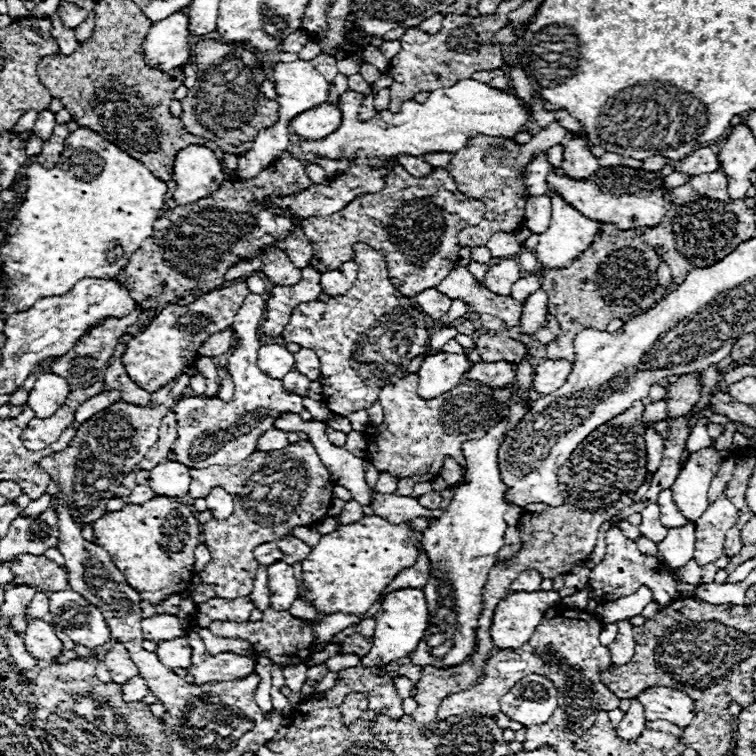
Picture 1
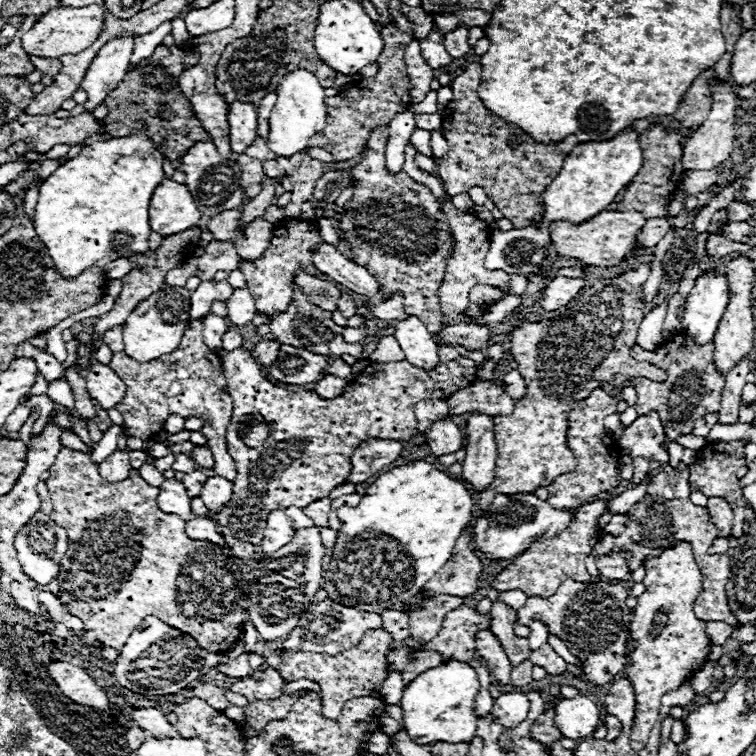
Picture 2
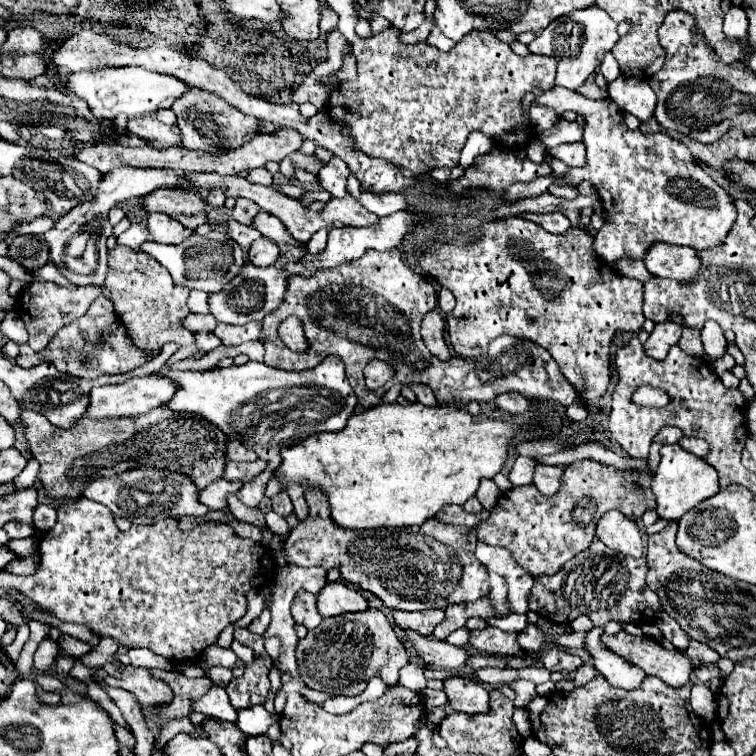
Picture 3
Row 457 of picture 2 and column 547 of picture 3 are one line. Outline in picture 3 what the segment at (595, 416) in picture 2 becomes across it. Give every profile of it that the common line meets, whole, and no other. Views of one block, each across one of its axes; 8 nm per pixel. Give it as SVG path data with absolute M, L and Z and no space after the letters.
M594 540L586 552L568 560L554 576L536 576L528 606L554 624L568 624L580 614L586 614L594 626L602 626L608 620L634 624L652 622L658 614L660 598L646 586L646 570L646 558L624 556L604 542Z

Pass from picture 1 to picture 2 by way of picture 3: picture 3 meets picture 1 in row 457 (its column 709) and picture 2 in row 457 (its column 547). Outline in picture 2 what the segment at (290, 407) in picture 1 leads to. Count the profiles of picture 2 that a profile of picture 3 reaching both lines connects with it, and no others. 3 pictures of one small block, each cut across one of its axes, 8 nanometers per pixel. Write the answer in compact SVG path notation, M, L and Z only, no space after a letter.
M112 424L104 434L102 438L96 442L96 448L92 452L92 462L100 464L102 460L106 460L114 450L118 450L118 436L120 436L120 426Z

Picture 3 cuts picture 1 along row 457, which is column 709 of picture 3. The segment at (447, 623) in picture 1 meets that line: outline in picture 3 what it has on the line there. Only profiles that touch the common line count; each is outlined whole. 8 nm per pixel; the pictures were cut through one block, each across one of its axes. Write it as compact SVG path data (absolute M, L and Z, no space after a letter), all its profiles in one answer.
M678 444L662 446L662 460L652 478L652 492L656 496L656 512L660 518L678 520L688 510L692 510L698 502L718 494L718 490L720 490L718 472L704 458L698 458L698 456L682 450Z

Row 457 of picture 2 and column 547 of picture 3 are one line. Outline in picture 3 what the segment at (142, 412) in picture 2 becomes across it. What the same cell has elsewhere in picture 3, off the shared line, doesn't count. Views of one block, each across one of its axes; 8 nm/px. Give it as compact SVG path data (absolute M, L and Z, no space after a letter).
M522 212L522 218L530 220L530 222L536 222L542 228L546 228L548 232L554 232L554 234L562 234L562 232L566 232L570 228L570 220L564 214L560 214L560 212L552 212L552 214Z

